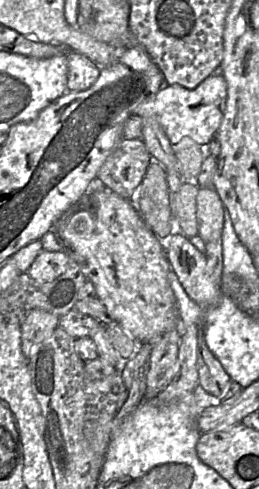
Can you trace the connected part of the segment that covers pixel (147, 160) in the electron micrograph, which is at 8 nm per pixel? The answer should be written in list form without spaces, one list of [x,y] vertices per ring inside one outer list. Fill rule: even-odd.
[[[122,138],[101,165],[96,181],[118,196],[129,199],[152,160],[142,138]]]

